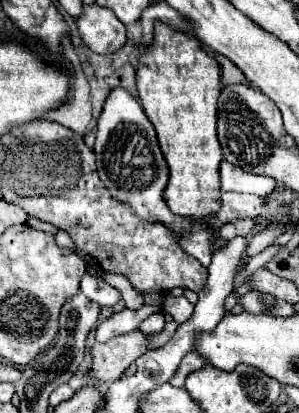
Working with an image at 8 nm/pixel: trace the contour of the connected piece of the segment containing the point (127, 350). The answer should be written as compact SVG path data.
M132 331L128 335L114 337L108 343L94 343L92 347L92 373L98 381L116 381L124 375L128 365L150 351L150 337L142 331Z

